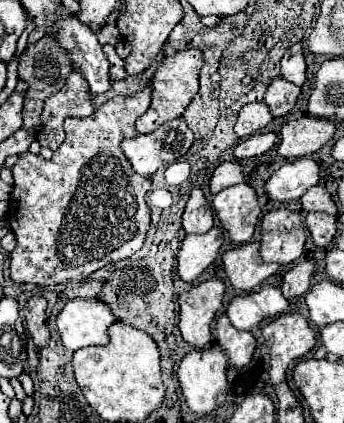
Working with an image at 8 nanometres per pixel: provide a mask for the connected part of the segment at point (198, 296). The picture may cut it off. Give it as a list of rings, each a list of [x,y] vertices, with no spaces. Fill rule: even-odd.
[[[220,279],[204,281],[178,297],[180,303],[180,333],[186,343],[204,349],[212,341],[210,323],[222,307],[224,283]]]

